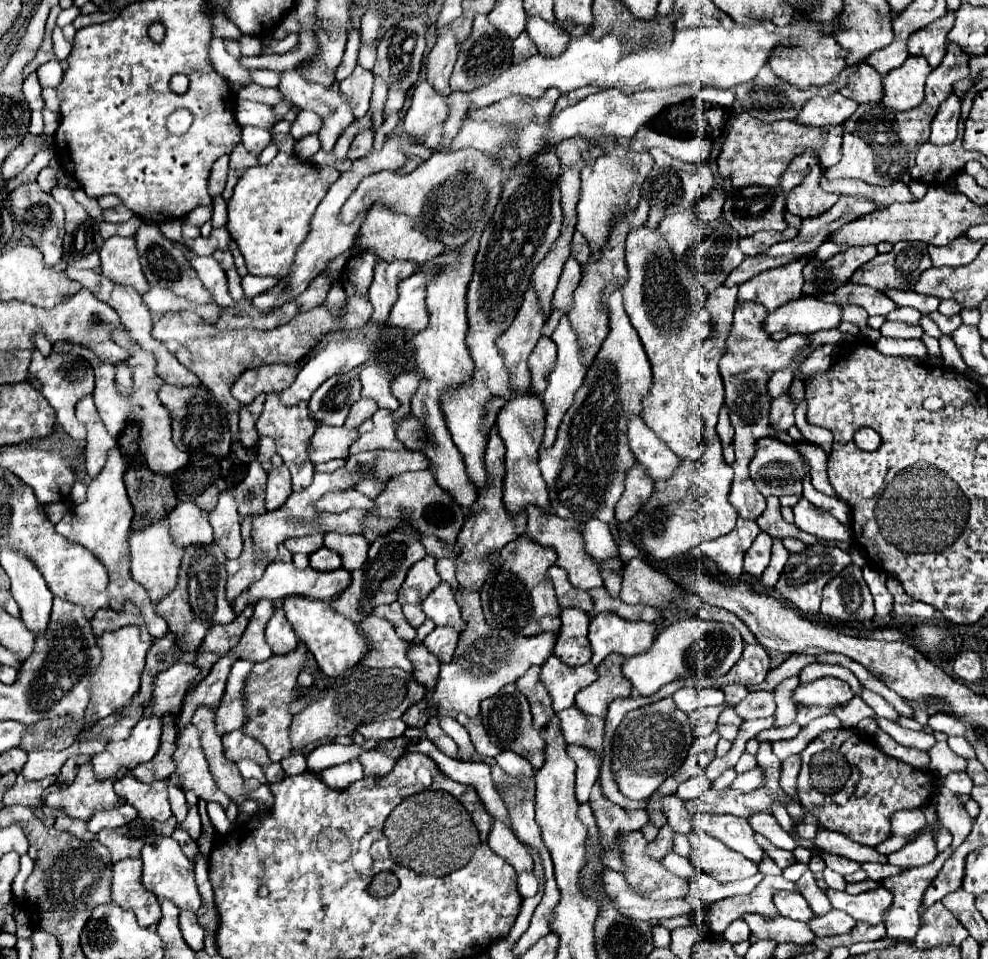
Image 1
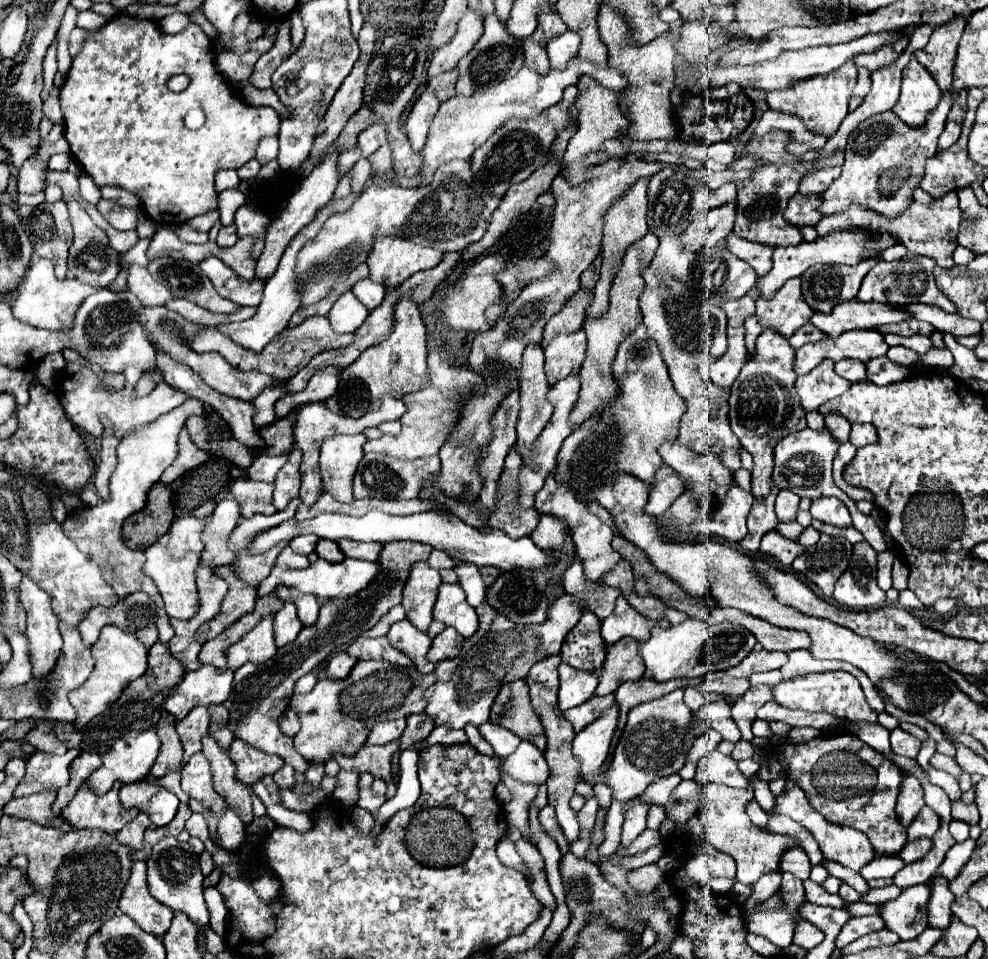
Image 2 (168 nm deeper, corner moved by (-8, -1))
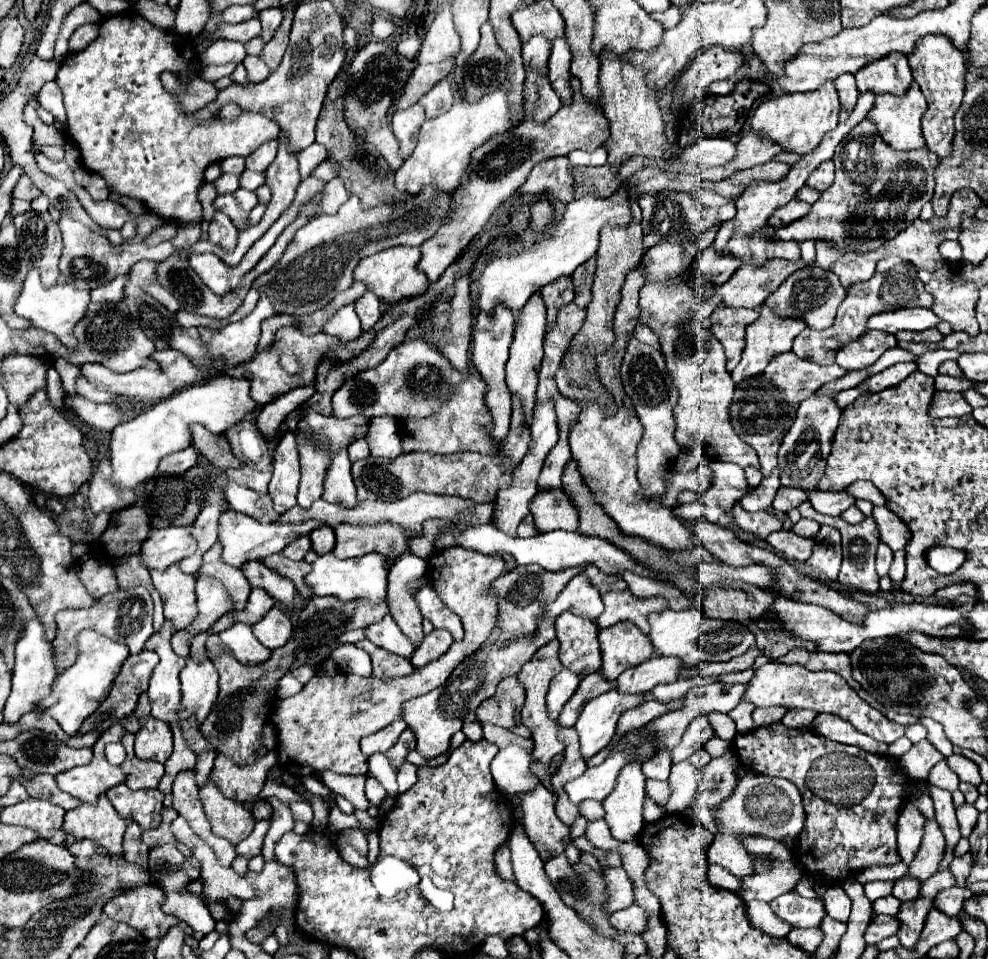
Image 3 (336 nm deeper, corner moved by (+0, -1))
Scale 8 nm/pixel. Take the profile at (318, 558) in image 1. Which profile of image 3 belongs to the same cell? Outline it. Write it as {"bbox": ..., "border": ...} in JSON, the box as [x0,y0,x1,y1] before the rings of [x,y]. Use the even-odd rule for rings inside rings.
{"bbox":[309,528,335,554],"border":[[[317,528],[313,534],[309,534],[311,538],[311,546],[317,554],[327,554],[327,552],[333,552],[335,548],[335,536],[333,536],[333,530],[331,528]]]}

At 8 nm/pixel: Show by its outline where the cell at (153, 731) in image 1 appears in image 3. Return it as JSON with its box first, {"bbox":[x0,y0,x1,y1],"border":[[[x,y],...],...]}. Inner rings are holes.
{"bbox":[55,724,127,804],"border":[[[113,724],[93,746],[93,760],[87,766],[73,768],[59,774],[55,778],[57,786],[63,792],[79,798],[81,802],[95,804],[99,794],[107,792],[117,784],[123,784],[127,780],[127,774],[121,770],[121,766],[109,764],[103,752],[107,742],[119,742],[123,734],[125,734],[125,728],[121,728],[121,724]]]}

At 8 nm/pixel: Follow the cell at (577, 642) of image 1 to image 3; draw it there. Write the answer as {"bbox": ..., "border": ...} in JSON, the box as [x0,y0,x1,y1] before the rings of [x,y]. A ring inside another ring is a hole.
{"bbox":[555,612,601,676],"border":[[[565,612],[555,622],[559,648],[559,660],[565,668],[579,676],[593,674],[601,668],[601,650],[597,644],[599,628],[593,620]]]}

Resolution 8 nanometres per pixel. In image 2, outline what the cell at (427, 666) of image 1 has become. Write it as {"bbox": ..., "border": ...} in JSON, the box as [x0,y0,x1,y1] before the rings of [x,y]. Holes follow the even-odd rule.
{"bbox":[387,620,435,674],"border":[[[399,620],[397,624],[393,624],[387,632],[387,640],[405,656],[409,656],[419,672],[423,674],[433,672],[435,664],[425,658],[431,646],[431,638],[425,632],[417,630],[409,620]]]}

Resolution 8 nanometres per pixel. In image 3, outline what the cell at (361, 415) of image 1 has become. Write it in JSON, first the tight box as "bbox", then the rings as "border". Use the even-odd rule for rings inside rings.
{"bbox":[349,438,369,462],"border":[[[359,438],[353,444],[349,444],[349,458],[351,458],[351,462],[355,462],[359,458],[367,458],[367,456],[369,456],[369,444],[367,444],[365,438]]]}

